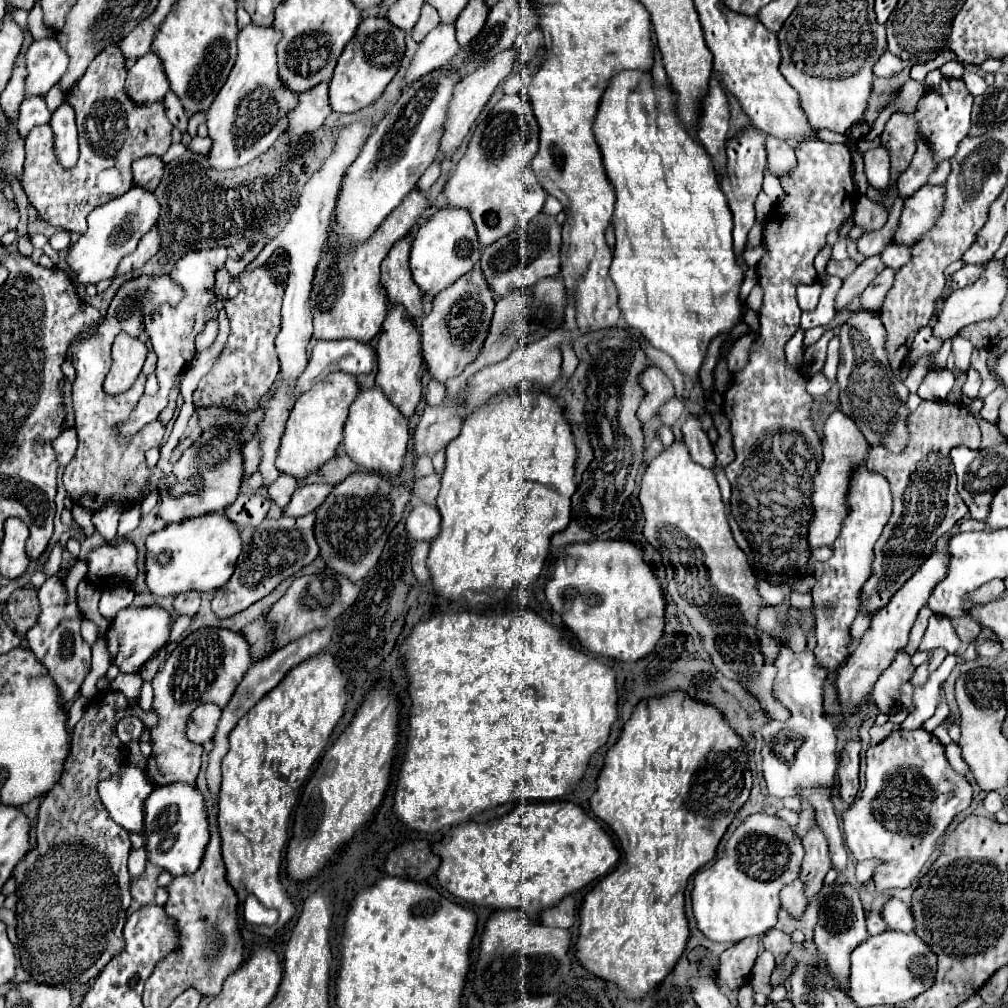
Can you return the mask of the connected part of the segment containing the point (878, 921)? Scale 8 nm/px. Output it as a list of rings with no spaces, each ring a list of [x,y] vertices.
[[[881,911],[869,913],[869,917],[867,917],[867,927],[869,927],[869,935],[877,935],[877,933],[887,931],[887,923],[883,923]]]

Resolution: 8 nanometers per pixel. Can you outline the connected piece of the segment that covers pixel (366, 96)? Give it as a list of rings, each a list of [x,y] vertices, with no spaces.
[[[385,17],[363,19],[359,31],[351,39],[351,43],[347,43],[343,55],[339,57],[335,75],[329,83],[329,101],[333,111],[355,113],[375,103],[395,77],[403,55],[405,55],[405,31],[399,31],[399,27],[395,27]]]

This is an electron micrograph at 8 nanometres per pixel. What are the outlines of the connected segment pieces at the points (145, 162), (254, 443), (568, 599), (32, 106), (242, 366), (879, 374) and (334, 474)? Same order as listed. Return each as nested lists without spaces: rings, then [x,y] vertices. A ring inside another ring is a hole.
[[[143,157],[133,163],[133,181],[135,185],[141,185],[149,191],[155,191],[155,187],[161,181],[161,175],[165,171],[165,163],[155,157]]]
[[[259,427],[253,433],[253,439],[243,447],[243,457],[245,457],[245,475],[251,475],[257,471],[261,463],[261,441],[259,441]]]
[[[591,541],[591,543],[569,545],[569,547],[565,549],[565,555],[559,557],[559,561],[557,561],[555,573],[553,573],[551,581],[549,581],[547,587],[545,587],[545,595],[547,595],[547,601],[551,603],[551,609],[561,615],[563,623],[579,637],[581,645],[583,645],[587,651],[591,651],[591,653],[605,655],[605,657],[619,659],[619,661],[637,661],[637,659],[649,655],[649,653],[655,649],[655,643],[659,641],[659,637],[663,635],[663,625],[665,625],[665,599],[663,599],[661,583],[659,583],[659,579],[655,577],[653,567],[643,559],[643,549],[641,549],[639,545],[635,545],[635,543],[629,543],[629,541]]]
[[[35,95],[31,99],[23,99],[21,103],[21,111],[19,111],[19,133],[21,137],[27,137],[27,133],[35,127],[35,125],[45,125],[51,119],[51,111],[47,109],[45,97]]]
[[[263,267],[253,273],[241,273],[241,291],[233,299],[225,299],[225,313],[231,323],[231,335],[223,347],[213,369],[199,381],[193,391],[193,403],[197,407],[221,405],[235,411],[255,409],[259,399],[267,395],[279,373],[279,361],[275,355],[275,337],[281,321],[283,287]]]
[[[859,311],[851,317],[845,325],[841,325],[841,361],[837,371],[837,385],[839,385],[839,401],[841,411],[849,415],[871,447],[883,445],[889,451],[903,451],[907,441],[907,399],[909,389],[903,381],[895,375],[891,365],[887,363],[885,351],[885,327],[881,319],[873,317],[869,311]]]
[[[343,455],[337,461],[327,461],[323,467],[319,467],[319,471],[315,475],[307,475],[307,479],[303,479],[303,483],[297,483],[297,487],[311,485],[311,483],[317,483],[317,481],[325,481],[325,483],[335,481],[335,483],[339,483],[339,481],[343,481],[347,475],[351,475],[355,471],[367,471],[367,469],[355,465],[351,459],[347,459],[347,455]]]

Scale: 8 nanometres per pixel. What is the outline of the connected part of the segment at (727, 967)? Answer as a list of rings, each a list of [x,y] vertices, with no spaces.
[[[749,937],[739,941],[737,945],[733,945],[731,949],[727,949],[725,953],[721,953],[719,961],[719,979],[723,979],[731,989],[741,987],[743,983],[747,983],[751,967],[755,963],[759,945],[757,945],[757,937]]]

